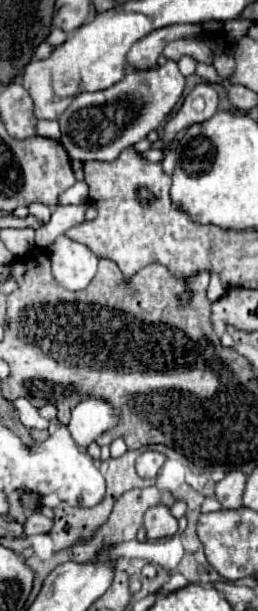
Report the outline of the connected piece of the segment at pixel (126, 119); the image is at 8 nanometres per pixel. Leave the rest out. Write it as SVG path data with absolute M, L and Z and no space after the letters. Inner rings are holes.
M166 61L162 67L136 69L104 91L82 93L58 117L62 133L60 143L68 151L70 159L114 161L126 147L136 145L146 139L150 131L158 129L158 125L176 107L184 87L186 77L180 73L178 65L174 61Z

